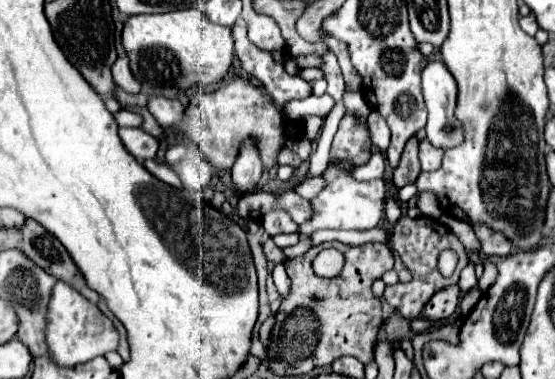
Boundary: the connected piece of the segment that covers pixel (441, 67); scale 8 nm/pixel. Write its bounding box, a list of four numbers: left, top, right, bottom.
[422,61,462,147]

